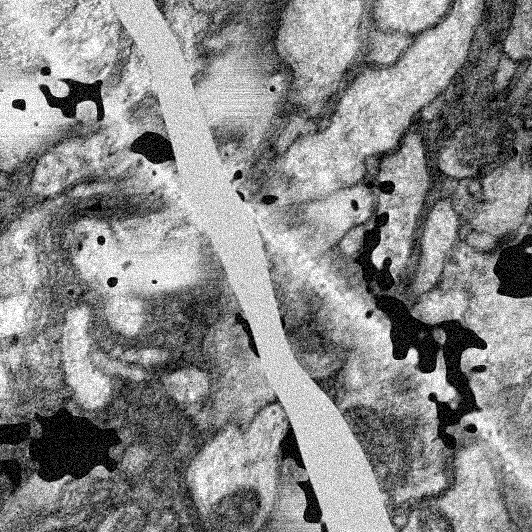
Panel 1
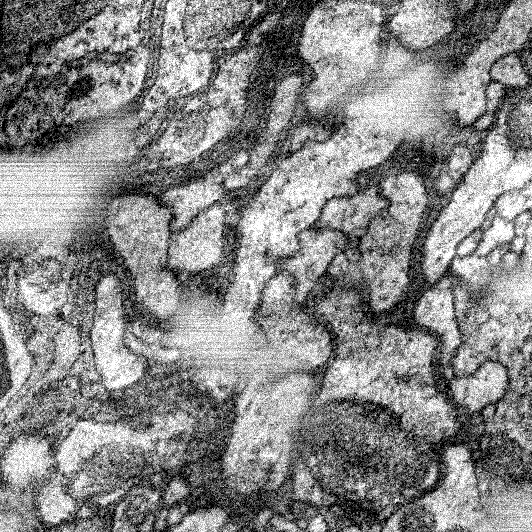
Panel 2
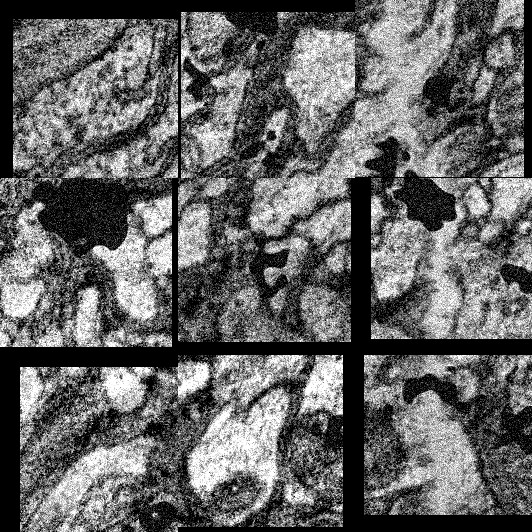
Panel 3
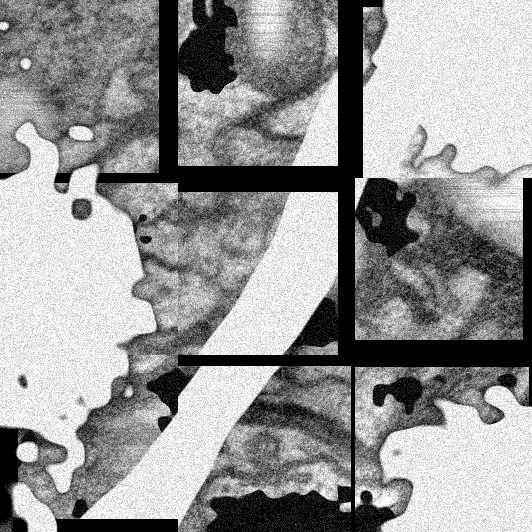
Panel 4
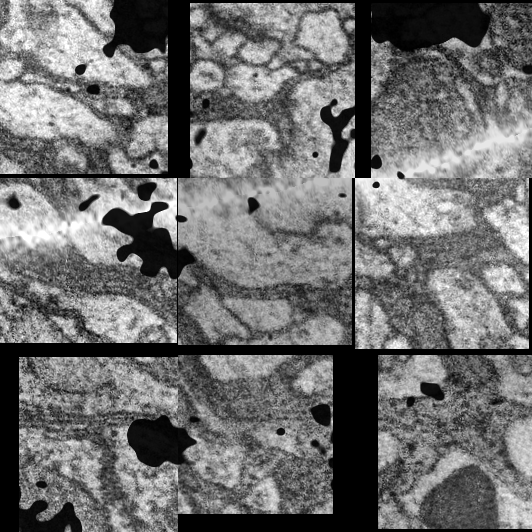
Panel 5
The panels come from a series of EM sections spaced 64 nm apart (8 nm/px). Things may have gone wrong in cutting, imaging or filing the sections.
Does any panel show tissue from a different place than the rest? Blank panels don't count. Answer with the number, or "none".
none

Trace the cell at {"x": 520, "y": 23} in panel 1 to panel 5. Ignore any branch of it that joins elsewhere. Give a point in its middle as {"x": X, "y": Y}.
{"x": 5, "y": 68}

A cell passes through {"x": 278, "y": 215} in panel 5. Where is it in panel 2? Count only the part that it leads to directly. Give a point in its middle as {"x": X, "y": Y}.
{"x": 295, "y": 342}

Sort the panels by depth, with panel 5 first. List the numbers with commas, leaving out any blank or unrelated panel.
5, 2, 4, 3, 1

